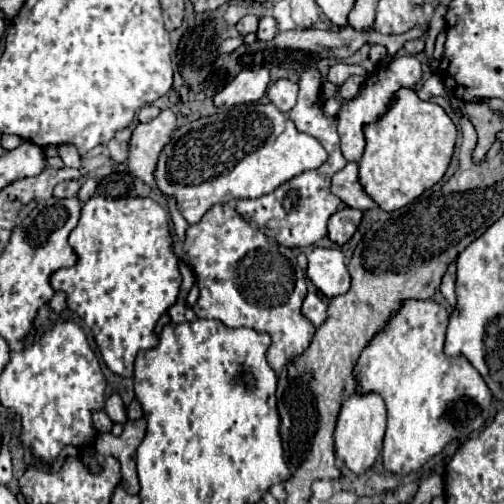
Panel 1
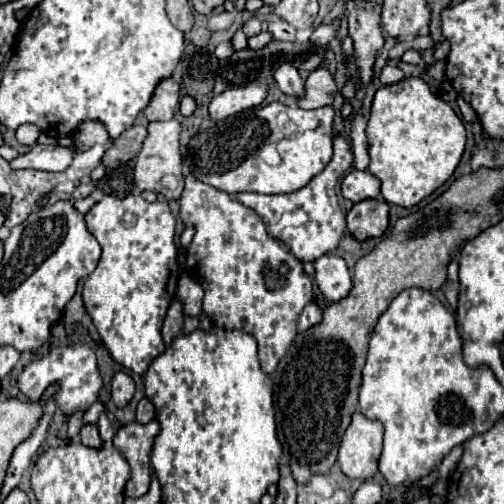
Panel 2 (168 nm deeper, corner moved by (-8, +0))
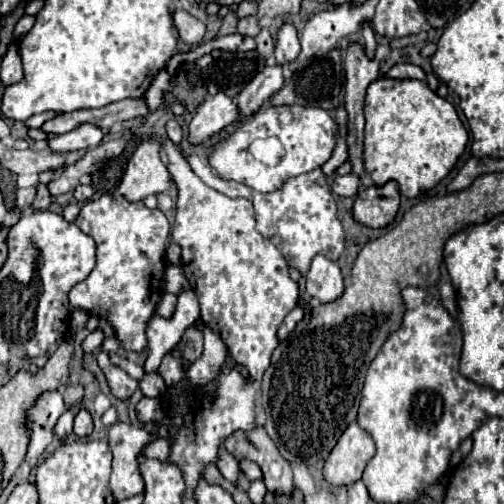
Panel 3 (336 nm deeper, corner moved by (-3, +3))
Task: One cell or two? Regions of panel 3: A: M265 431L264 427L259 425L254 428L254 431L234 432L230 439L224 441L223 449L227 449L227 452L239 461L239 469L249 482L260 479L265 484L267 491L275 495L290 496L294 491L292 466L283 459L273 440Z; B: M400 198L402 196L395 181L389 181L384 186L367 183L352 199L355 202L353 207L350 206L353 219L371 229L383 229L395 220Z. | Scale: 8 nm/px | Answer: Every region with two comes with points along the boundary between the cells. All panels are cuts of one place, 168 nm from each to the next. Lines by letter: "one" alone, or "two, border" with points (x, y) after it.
A: two, border (239, 461), (243, 457), (254, 461), (260, 467), (262, 479)
B: one

